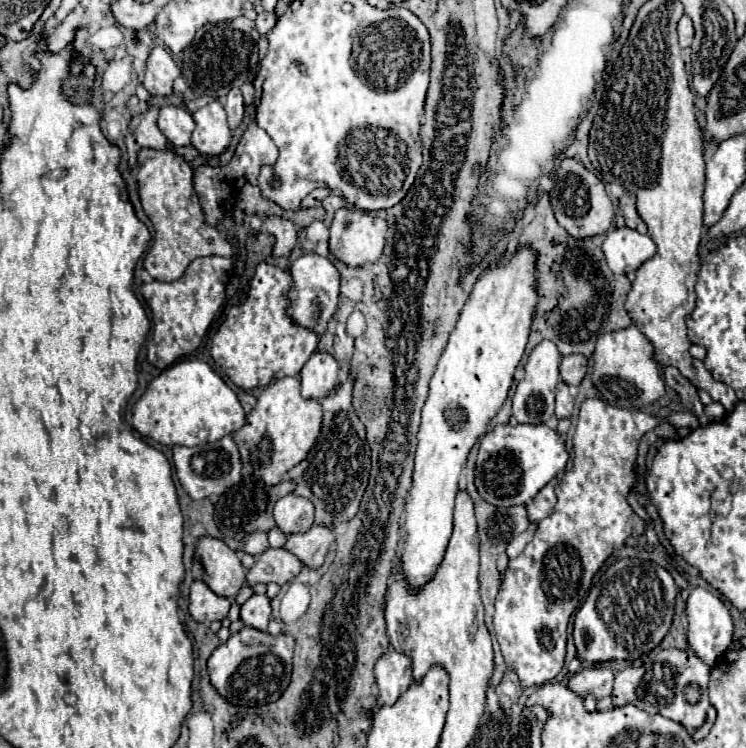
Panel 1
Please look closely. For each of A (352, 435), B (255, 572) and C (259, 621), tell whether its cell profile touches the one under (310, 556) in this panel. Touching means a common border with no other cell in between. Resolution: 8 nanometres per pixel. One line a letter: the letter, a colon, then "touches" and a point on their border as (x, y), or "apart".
A: touches (325, 525)
B: touches (295, 555)
C: apart

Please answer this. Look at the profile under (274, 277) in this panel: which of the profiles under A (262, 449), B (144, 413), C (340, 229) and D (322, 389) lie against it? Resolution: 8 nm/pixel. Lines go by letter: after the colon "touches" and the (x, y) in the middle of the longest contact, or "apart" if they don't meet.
A: touches (278, 378)
B: touches (229, 382)
C: apart
D: touches (306, 361)

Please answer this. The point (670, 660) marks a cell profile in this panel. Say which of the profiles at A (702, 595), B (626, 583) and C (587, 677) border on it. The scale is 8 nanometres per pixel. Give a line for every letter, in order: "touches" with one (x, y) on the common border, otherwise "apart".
A: touches (700, 657)
B: touches (645, 654)
C: touches (612, 685)

